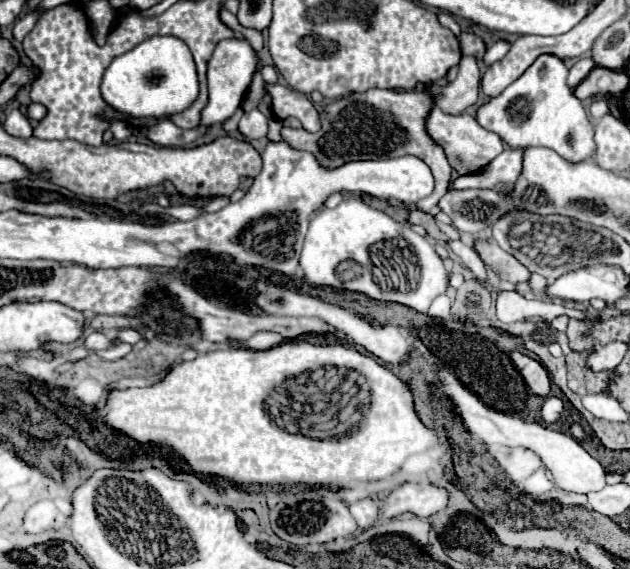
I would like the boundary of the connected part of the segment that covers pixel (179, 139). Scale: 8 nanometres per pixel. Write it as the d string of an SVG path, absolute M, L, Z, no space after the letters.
M163 120L147 132L147 138L153 144L163 146L163 148L183 148L183 146L191 144L193 140L197 140L205 132L207 132L205 126L201 126L199 130L181 130L171 120Z

